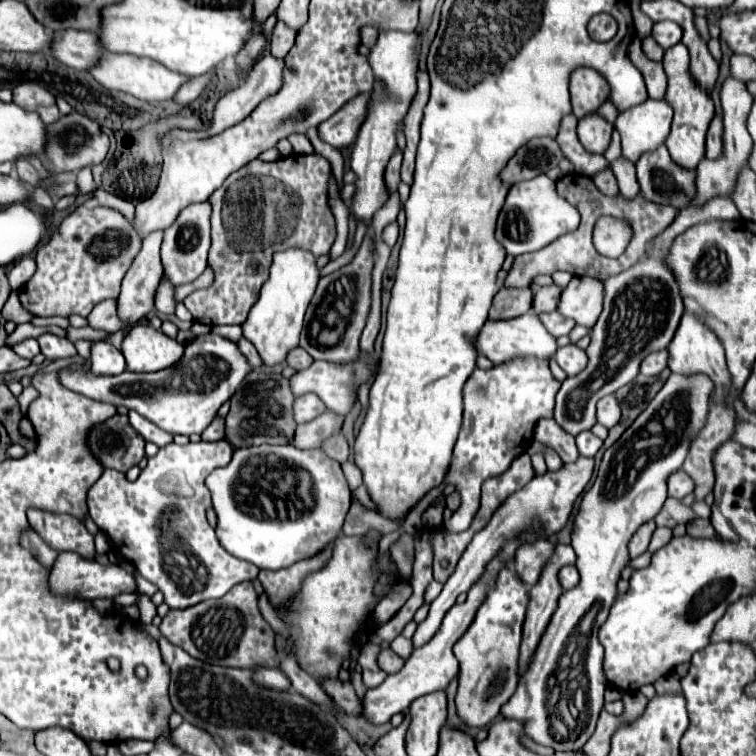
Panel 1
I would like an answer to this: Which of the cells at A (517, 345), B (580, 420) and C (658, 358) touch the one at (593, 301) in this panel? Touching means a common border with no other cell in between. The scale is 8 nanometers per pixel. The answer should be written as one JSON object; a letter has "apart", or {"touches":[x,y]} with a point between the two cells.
{"A":"apart","B":{"touches":[602,305]},"C":"apart"}

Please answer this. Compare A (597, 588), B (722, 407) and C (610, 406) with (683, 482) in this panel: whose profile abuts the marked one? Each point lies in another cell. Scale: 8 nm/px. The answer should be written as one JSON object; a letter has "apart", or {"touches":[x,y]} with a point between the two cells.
{"A":{"touches":[668,477]},"B":{"touches":[691,477]},"C":"apart"}

